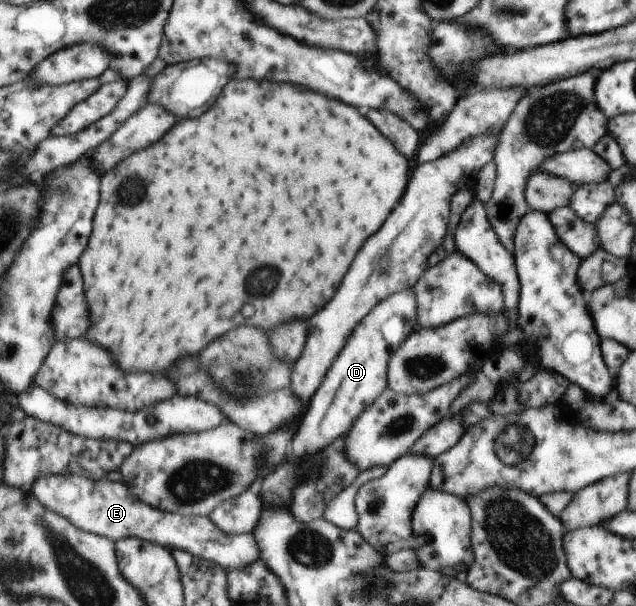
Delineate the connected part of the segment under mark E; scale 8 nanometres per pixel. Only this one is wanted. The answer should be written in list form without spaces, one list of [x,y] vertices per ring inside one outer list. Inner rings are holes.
[[[77,474],[43,475],[32,484],[31,493],[47,509],[56,511],[63,517],[69,518],[73,525],[86,532],[104,535],[114,542],[124,540],[125,538],[141,538],[157,542],[170,549],[179,548],[221,566],[228,575],[231,572],[244,570],[261,559],[261,548],[254,533],[229,535],[221,531],[209,516],[184,516],[180,513],[165,511],[157,506],[149,505],[149,502],[141,501],[141,498],[132,492],[130,485],[125,481],[93,480]]]

